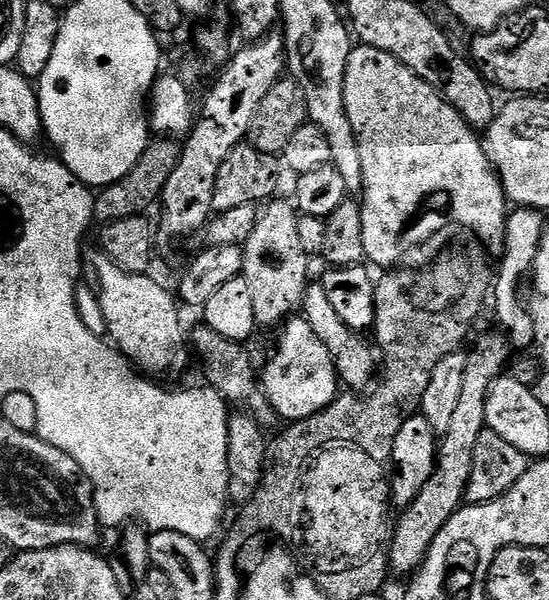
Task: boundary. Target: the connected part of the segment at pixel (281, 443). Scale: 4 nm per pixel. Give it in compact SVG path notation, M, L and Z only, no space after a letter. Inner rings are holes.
M474 253L449 255L441 259L440 265L429 270L429 273L397 274L375 282L375 320L371 330L372 333L377 333L375 346L383 359L379 377L364 392L338 393L337 399L323 412L288 423L284 427L286 430L274 442L272 439L268 443L264 466L299 466L301 458L305 458L305 454L309 454L313 446L324 446L325 442L352 443L355 447L368 451L378 462L388 463L393 456L393 441L399 428L403 428L405 421L421 409L423 392L427 392L427 384L431 384L431 372L435 372L435 364L439 364L443 356L464 347L461 345L469 334L469 325L480 316L481 309L485 306L485 297L490 297L494 279L494 271L486 268L485 262Z

